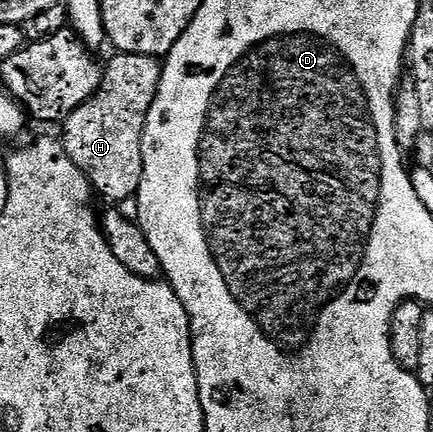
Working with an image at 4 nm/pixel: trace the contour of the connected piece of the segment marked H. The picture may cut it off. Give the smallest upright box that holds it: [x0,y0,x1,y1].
[62,52,161,203]

